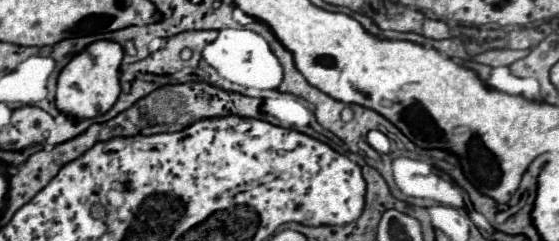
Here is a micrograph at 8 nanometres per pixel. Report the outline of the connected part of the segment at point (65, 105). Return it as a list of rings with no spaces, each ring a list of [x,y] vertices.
[[[95,40],[91,42],[83,52],[79,52],[77,56],[73,56],[69,60],[69,64],[61,70],[59,80],[57,80],[57,108],[63,114],[69,114],[73,118],[93,118],[97,114],[107,112],[119,92],[119,66],[123,60],[123,48],[121,44],[113,42],[113,40]]]

